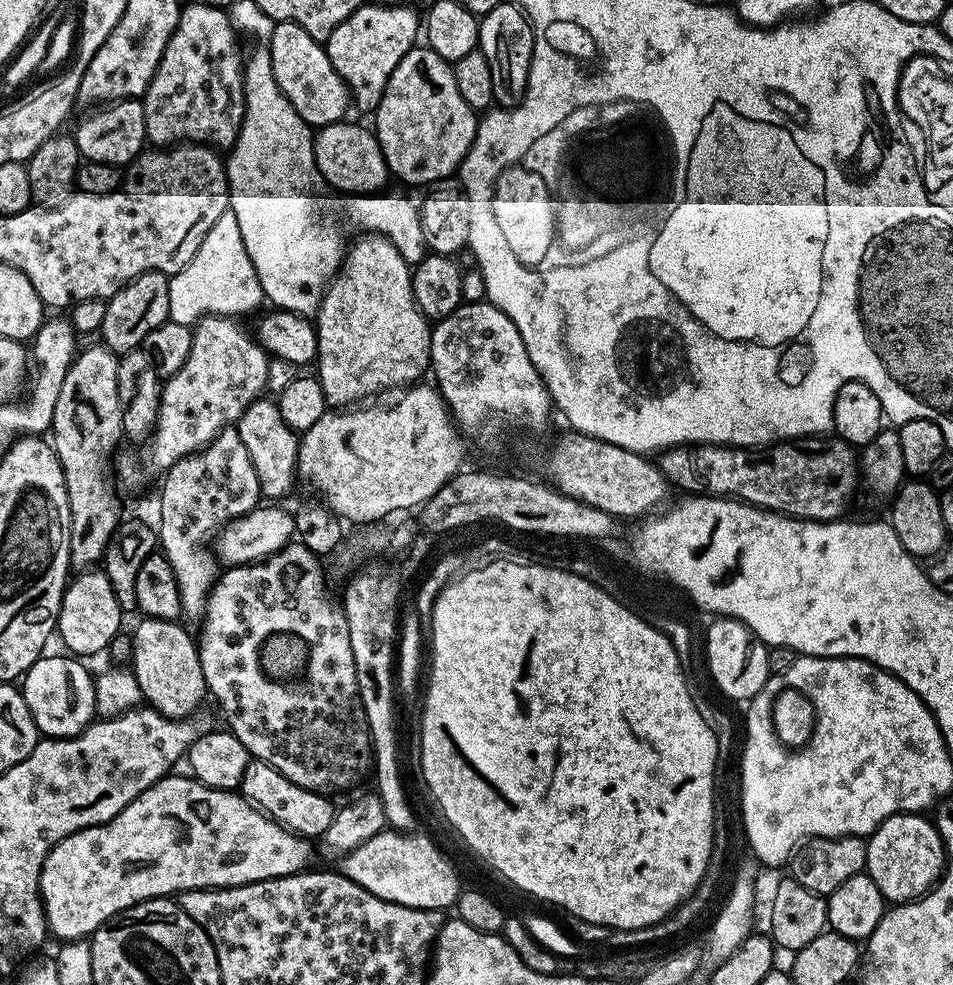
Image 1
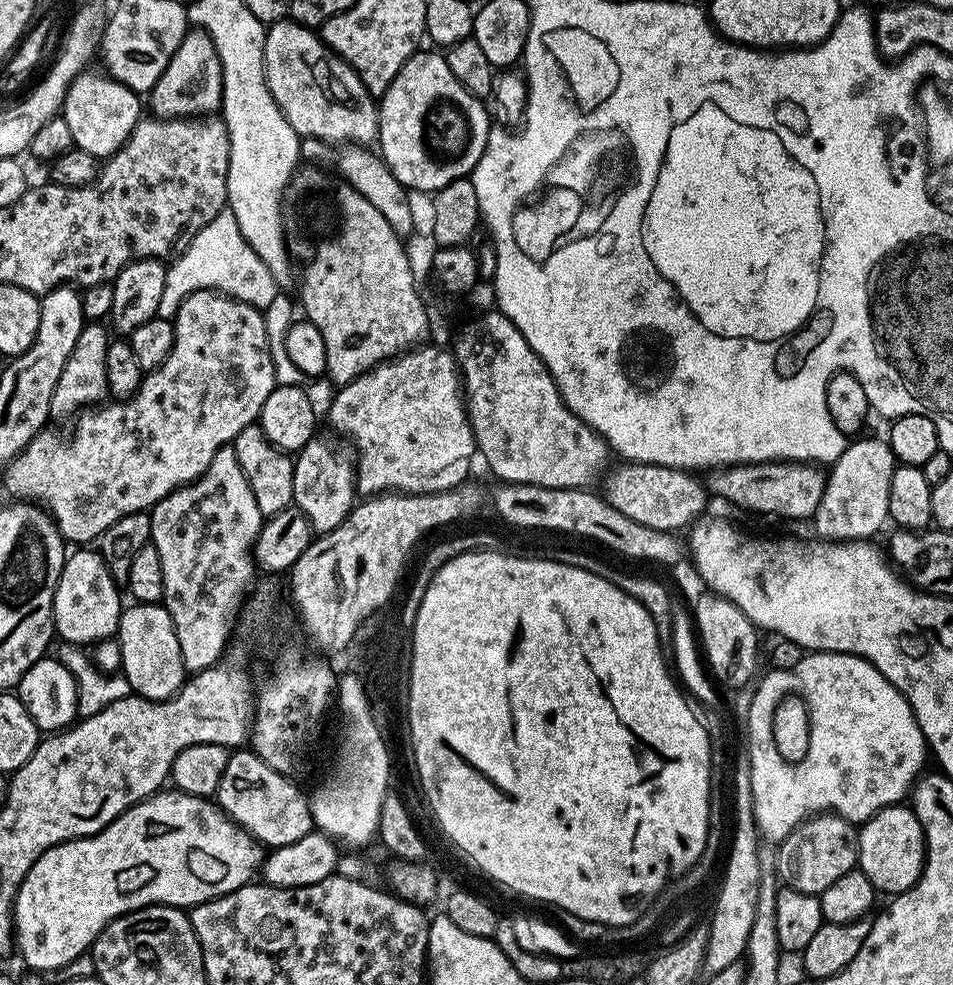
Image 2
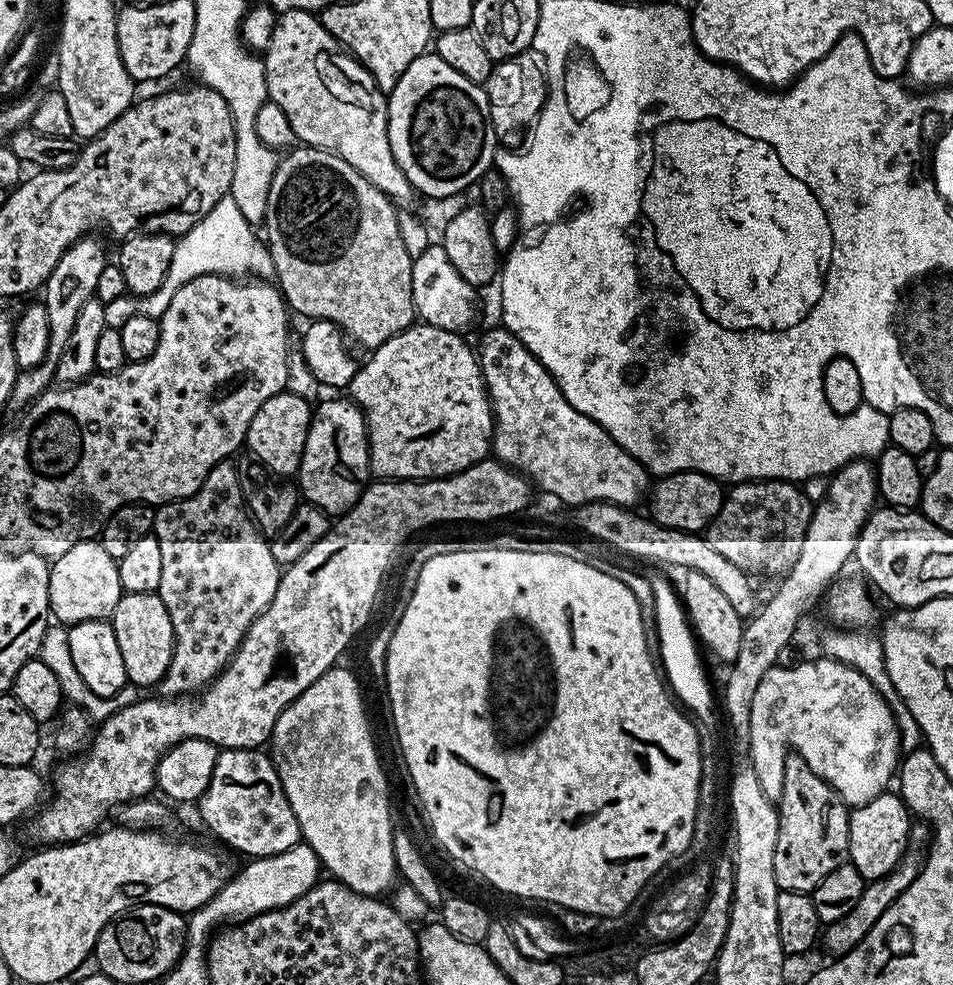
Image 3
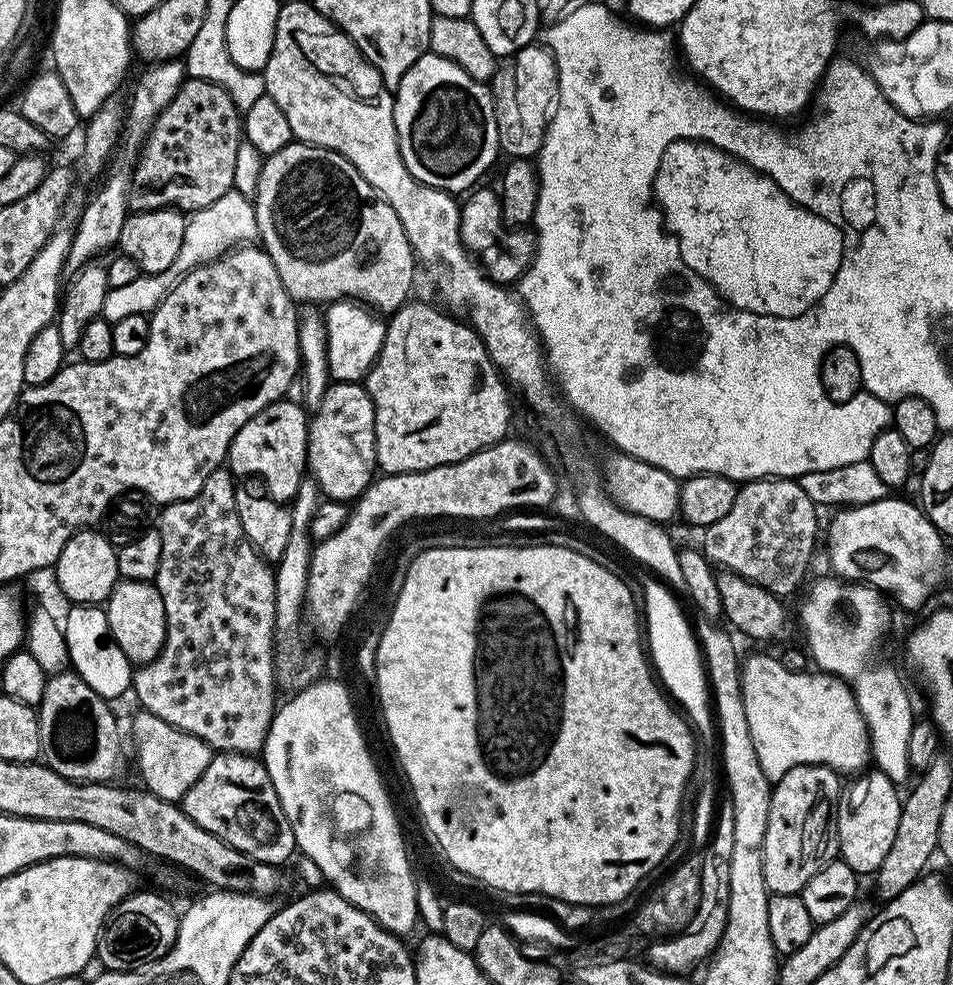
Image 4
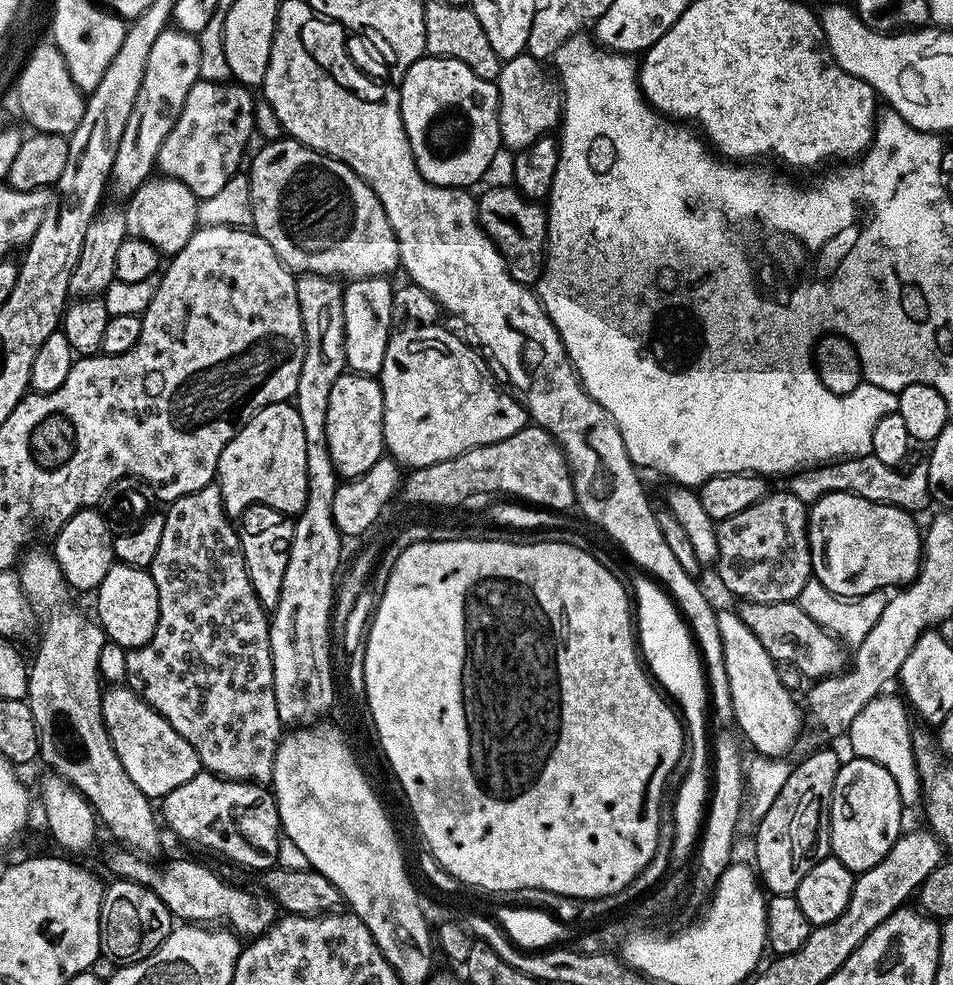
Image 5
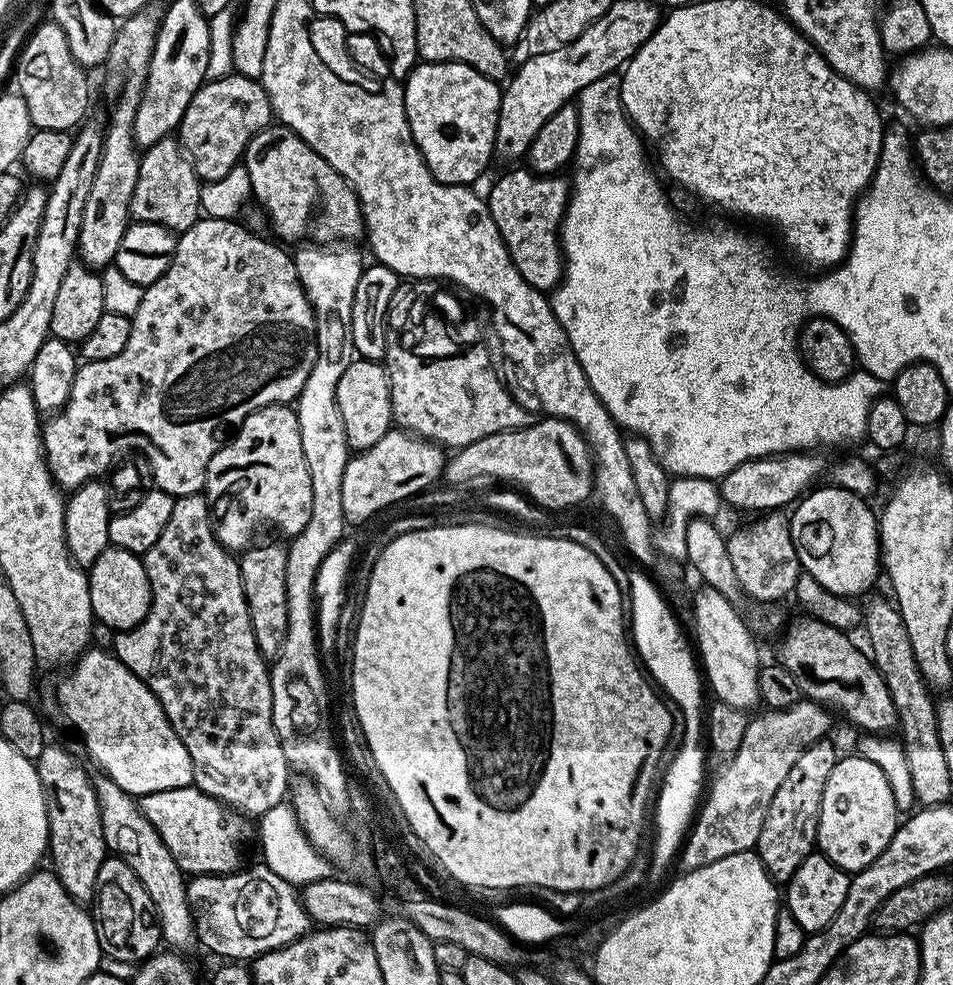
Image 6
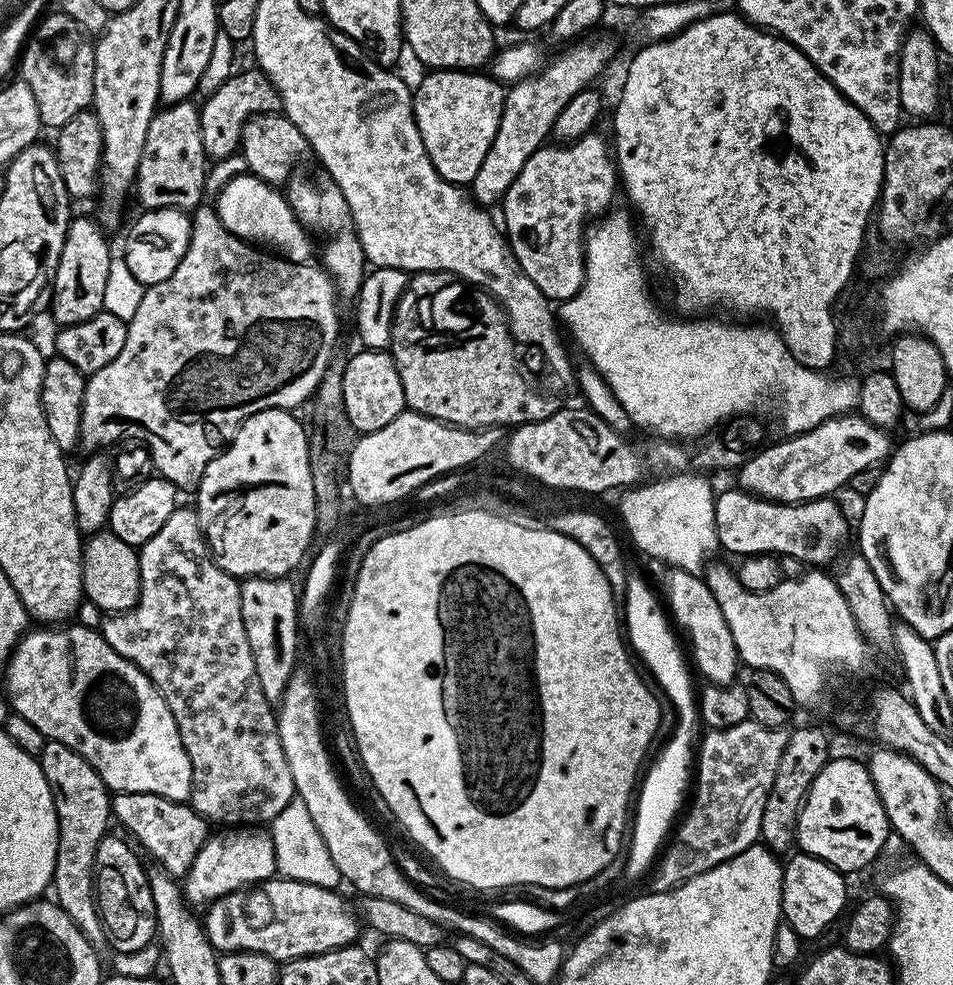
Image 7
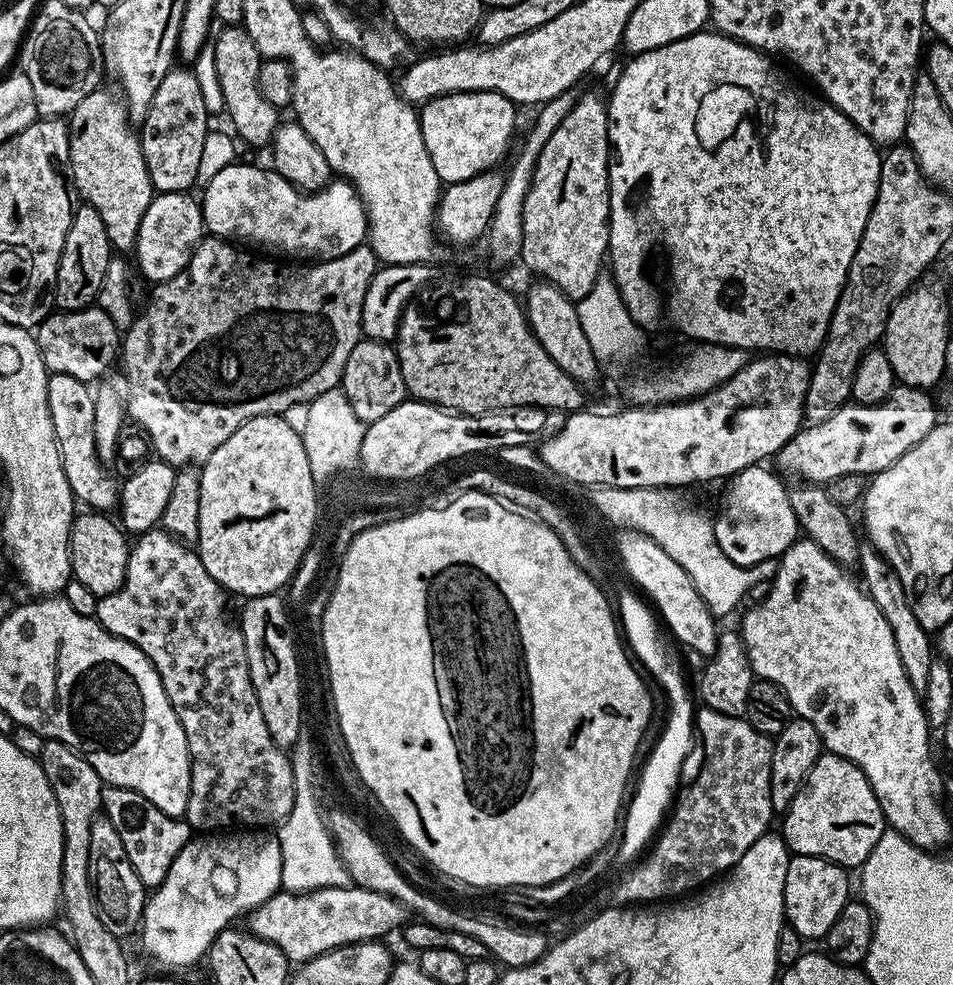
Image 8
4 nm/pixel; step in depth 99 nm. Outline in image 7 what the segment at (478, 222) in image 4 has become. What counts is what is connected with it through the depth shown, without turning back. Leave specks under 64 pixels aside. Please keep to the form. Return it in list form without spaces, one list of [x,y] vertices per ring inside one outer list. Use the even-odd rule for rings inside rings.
[[[587,134],[572,143],[561,143],[556,148],[545,146],[539,148],[534,154],[530,154],[530,158],[526,158],[526,166],[522,166],[522,170],[518,173],[518,178],[514,178],[514,182],[510,186],[510,190],[506,190],[502,201],[502,209],[504,208],[504,220],[502,219],[502,231],[508,241],[510,251],[514,254],[514,258],[518,262],[518,266],[522,266],[522,270],[526,274],[526,278],[530,278],[530,282],[534,282],[534,286],[538,286],[538,290],[542,290],[542,294],[550,302],[563,302],[574,298],[578,294],[578,290],[584,281],[584,238],[586,235],[586,223],[584,219],[587,216],[591,218],[599,218],[613,207],[612,195],[615,194],[616,188],[618,192],[618,173],[614,165],[613,157],[610,155],[610,144],[595,134]]]

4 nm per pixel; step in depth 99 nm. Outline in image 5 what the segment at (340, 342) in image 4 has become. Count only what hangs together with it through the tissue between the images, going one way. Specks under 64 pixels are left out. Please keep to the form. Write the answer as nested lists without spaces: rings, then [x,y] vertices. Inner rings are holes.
[[[371,276],[350,280],[344,289],[344,363],[357,376],[379,377],[386,358],[388,335],[394,331],[394,284],[391,279]]]

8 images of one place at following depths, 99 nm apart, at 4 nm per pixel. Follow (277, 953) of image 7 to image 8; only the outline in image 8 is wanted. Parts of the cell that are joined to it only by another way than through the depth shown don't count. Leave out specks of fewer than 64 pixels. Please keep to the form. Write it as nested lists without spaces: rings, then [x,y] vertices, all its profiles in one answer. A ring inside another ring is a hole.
[[[319,888],[313,892],[277,890],[266,902],[247,913],[247,931],[278,946],[293,965],[299,966],[335,948],[347,944],[361,944],[364,940],[383,941],[392,931],[403,929],[409,919],[409,909],[392,896],[378,894],[378,890]]]

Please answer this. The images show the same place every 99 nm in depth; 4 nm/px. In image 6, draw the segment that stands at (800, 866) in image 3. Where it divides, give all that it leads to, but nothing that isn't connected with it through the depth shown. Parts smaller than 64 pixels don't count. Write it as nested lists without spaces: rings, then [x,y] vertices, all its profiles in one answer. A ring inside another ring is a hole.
[[[825,738],[814,742],[798,757],[798,762],[790,766],[790,774],[786,774],[782,786],[778,786],[778,794],[774,794],[774,802],[766,810],[766,818],[762,822],[762,834],[758,834],[758,842],[755,846],[755,853],[760,857],[764,864],[764,869],[768,871],[769,876],[777,882],[786,882],[806,862],[808,856],[813,855],[817,847],[816,835],[818,834],[818,814],[820,813],[820,803],[822,802],[822,790],[826,790],[826,778],[830,778],[830,770],[834,770],[838,753],[831,744],[831,739]]]

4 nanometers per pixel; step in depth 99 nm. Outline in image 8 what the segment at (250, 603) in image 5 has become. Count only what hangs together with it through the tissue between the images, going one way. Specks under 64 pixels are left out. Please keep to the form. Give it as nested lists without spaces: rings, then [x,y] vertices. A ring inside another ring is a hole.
[[[157,526],[149,532],[139,533],[135,537],[128,554],[128,565],[126,566],[126,578],[124,584],[114,594],[99,597],[96,601],[95,619],[110,634],[138,646],[142,654],[154,666],[166,694],[170,698],[170,706],[174,706],[174,714],[178,714],[178,722],[182,722],[182,730],[186,734],[188,743],[188,757],[192,760],[192,791],[188,794],[188,810],[186,819],[188,825],[200,834],[212,834],[217,830],[268,830],[273,826],[284,823],[294,806],[294,794],[296,793],[296,779],[292,777],[292,761],[289,753],[280,748],[274,738],[270,738],[270,730],[266,730],[266,721],[262,718],[262,709],[258,707],[258,694],[254,694],[254,686],[250,682],[250,666],[246,662],[246,646],[235,623],[228,621],[228,612],[224,609],[224,596],[226,589],[214,578],[210,578],[210,570],[202,566],[202,558],[199,551],[193,550],[189,545],[175,536]]]

